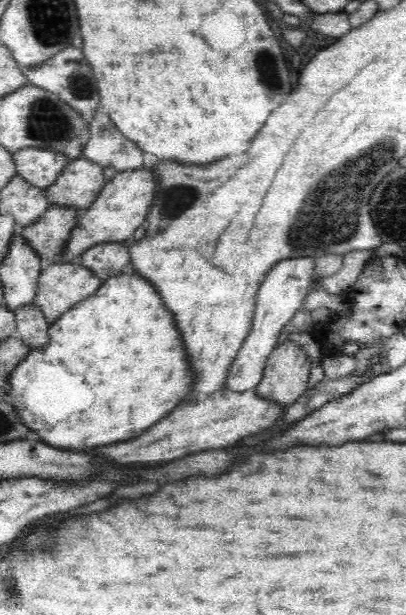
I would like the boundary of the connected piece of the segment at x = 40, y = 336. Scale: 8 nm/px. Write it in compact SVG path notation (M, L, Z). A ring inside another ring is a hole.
M34 304L26 308L16 309L16 338L24 343L30 350L42 350L50 341L49 325L45 322L45 316Z

